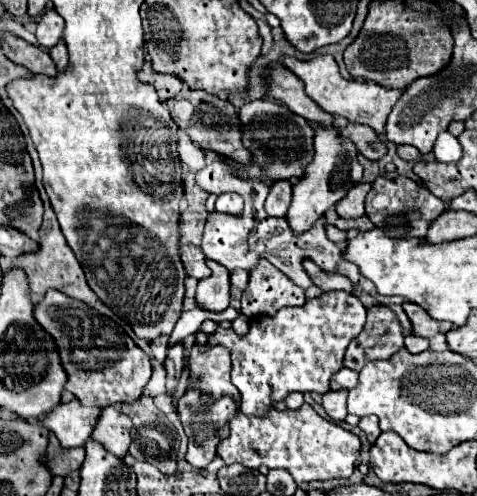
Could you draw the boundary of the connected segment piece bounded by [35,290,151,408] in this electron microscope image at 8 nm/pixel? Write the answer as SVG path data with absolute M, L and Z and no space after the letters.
M47 290L43 300L35 304L35 320L43 326L43 330L47 330L47 334L51 334L51 338L55 338L55 346L59 346L59 358L63 362L63 370L67 370L65 390L75 394L75 398L81 404L105 408L117 402L135 402L141 396L143 386L151 378L149 356L141 348L137 348L135 342L125 332L121 332L121 326L117 326L113 320L101 316L97 310L75 298L63 296L57 290Z

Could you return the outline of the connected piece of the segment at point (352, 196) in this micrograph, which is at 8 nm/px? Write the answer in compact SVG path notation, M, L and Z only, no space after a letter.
M357 184L353 186L343 200L337 202L335 210L341 218L359 218L365 212L365 196L369 192L371 184Z

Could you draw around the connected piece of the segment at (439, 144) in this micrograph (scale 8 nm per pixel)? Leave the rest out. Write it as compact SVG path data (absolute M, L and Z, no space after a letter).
M443 132L439 134L435 146L433 146L433 156L439 160L439 162L457 162L461 158L461 146L457 142L457 138L449 132Z

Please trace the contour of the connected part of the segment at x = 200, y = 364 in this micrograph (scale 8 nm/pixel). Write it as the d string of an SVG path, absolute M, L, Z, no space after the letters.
M197 334L195 346L189 354L189 380L195 380L203 394L211 394L213 398L221 396L239 396L237 388L231 384L231 358L229 350L223 346L215 346L207 352L201 346L207 342L207 334Z

